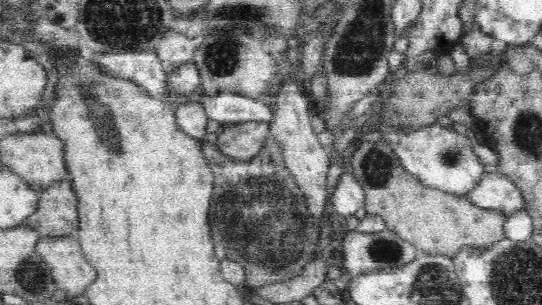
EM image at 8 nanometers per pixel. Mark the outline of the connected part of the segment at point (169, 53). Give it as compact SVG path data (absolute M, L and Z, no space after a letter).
M171 30L164 34L162 41L156 45L155 51L169 75L181 64L190 62L196 52L196 45L195 39Z

